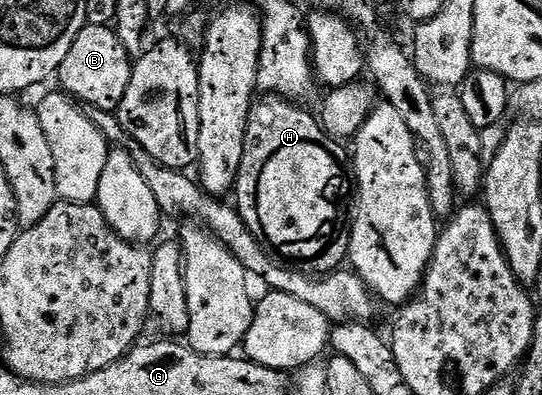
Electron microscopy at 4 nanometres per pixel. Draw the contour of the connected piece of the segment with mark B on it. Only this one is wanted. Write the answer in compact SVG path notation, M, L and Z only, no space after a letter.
M86 24L80 35L76 35L76 43L72 43L68 55L64 55L64 63L60 63L56 81L83 106L117 114L120 103L124 103L124 95L128 95L128 83L133 74L132 55L124 43L120 43L117 32L108 25Z

